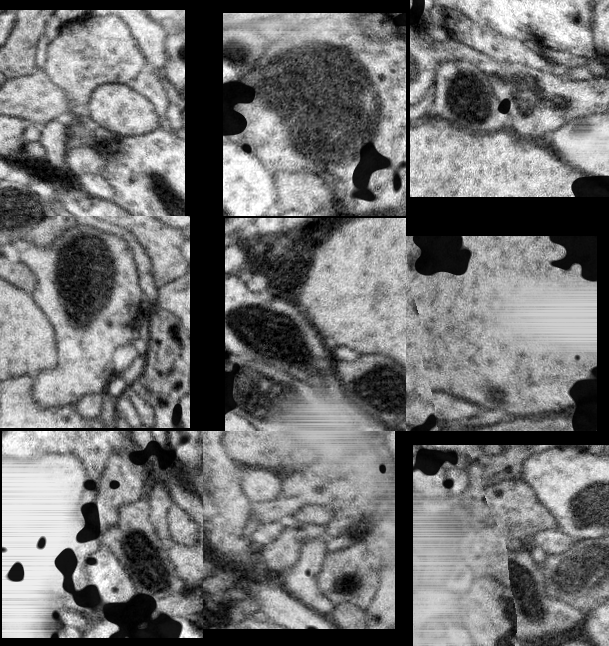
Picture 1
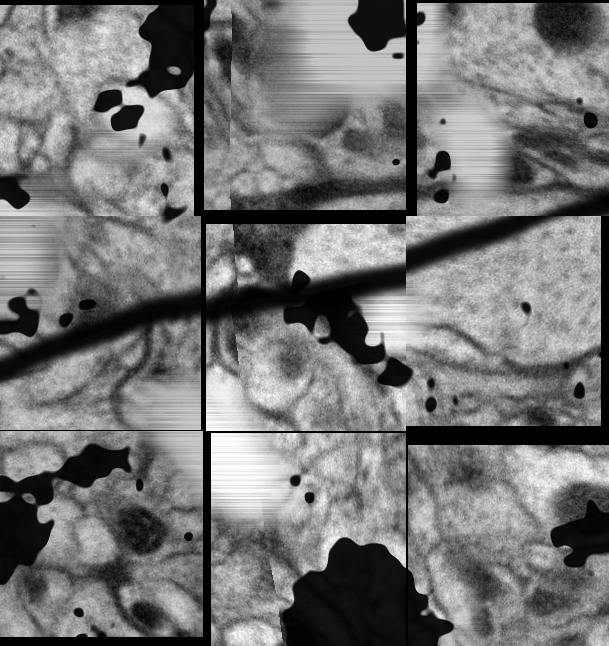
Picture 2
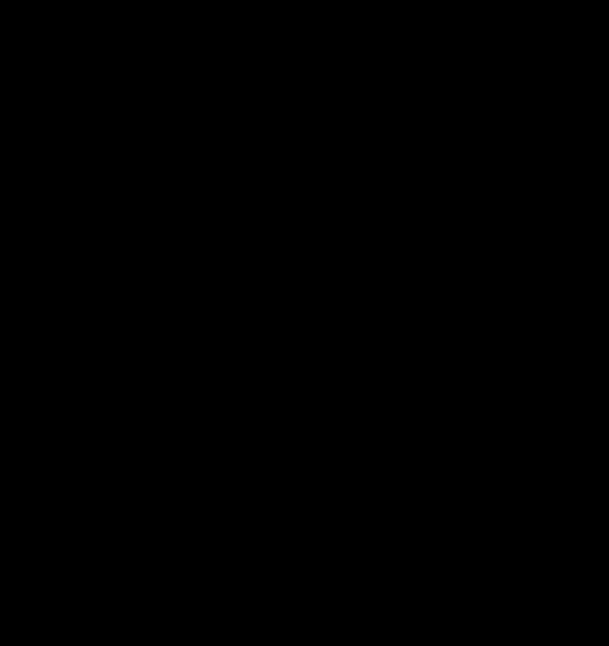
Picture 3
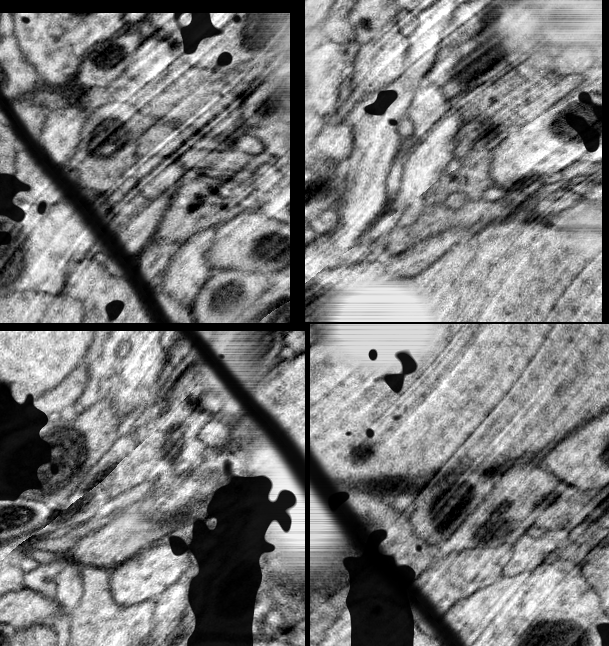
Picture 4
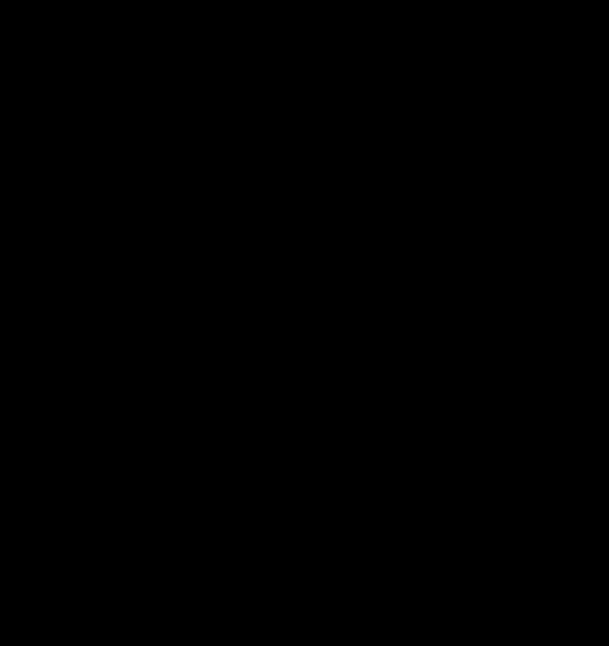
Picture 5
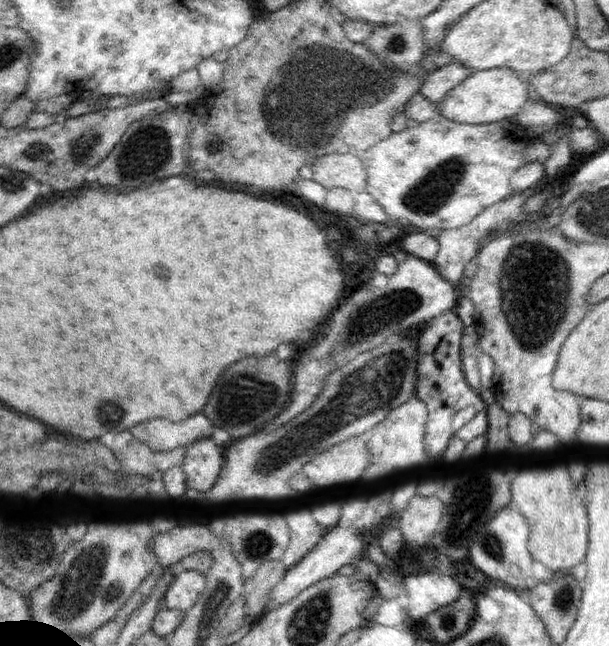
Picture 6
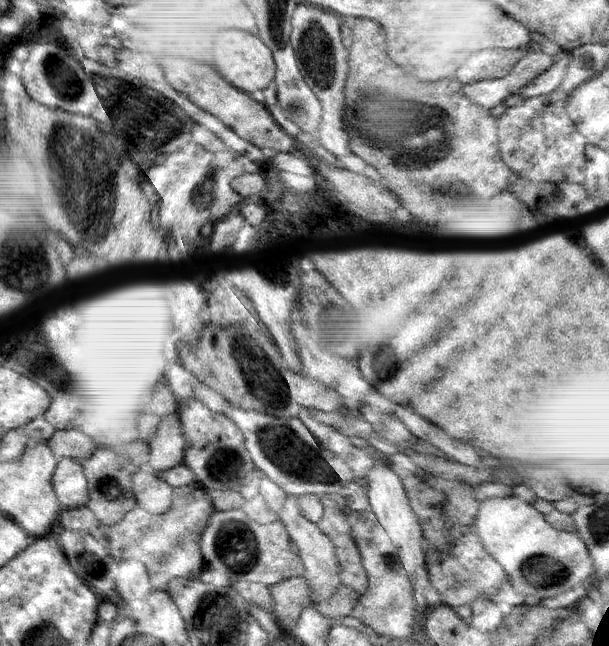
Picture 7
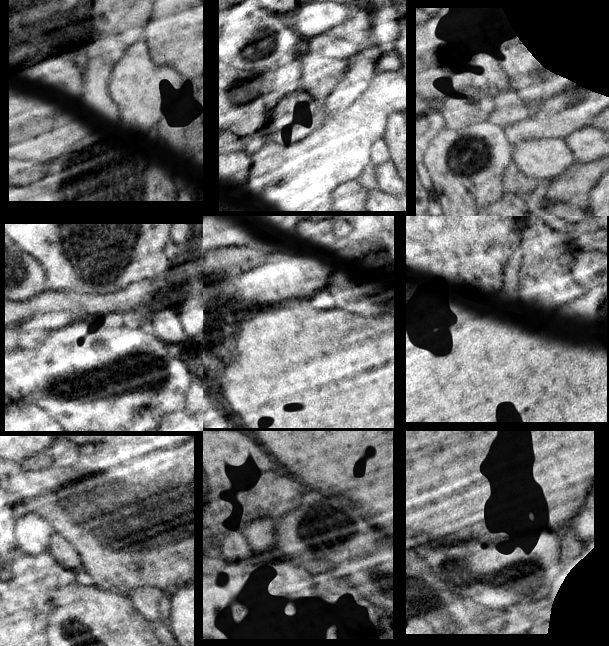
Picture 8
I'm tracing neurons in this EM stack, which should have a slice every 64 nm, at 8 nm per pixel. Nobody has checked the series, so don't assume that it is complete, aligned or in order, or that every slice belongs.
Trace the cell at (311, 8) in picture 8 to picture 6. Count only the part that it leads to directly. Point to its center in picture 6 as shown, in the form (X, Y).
(424, 591)

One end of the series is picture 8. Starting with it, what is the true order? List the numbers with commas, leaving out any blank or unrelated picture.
8, 6, 1, 2, 4, 7

